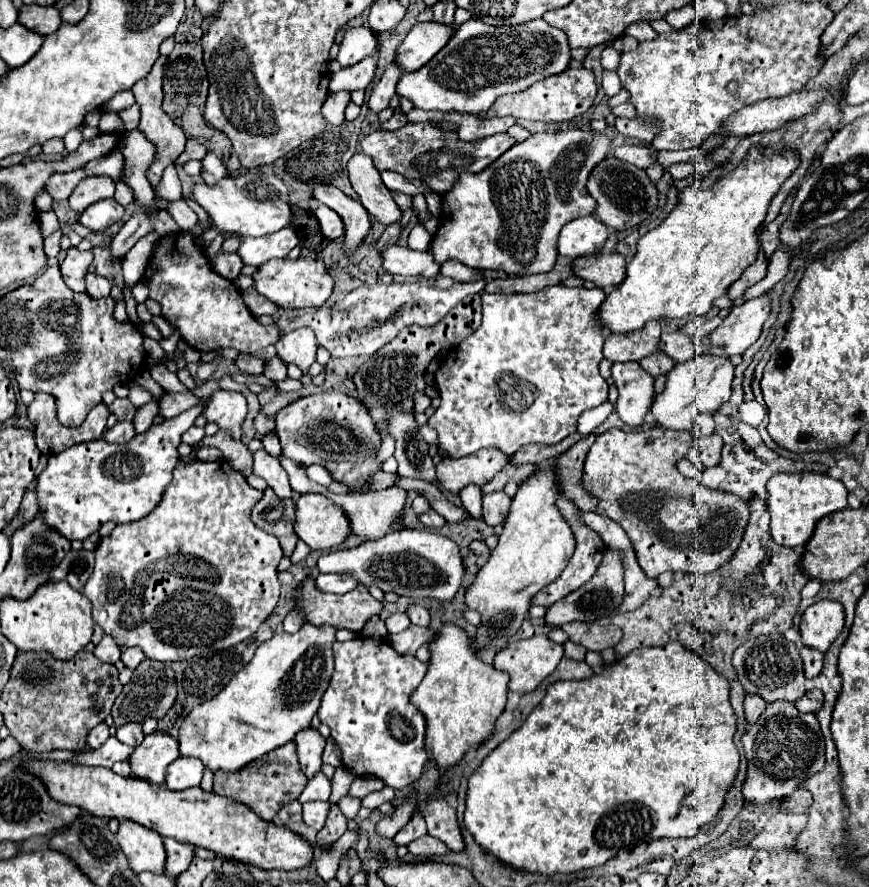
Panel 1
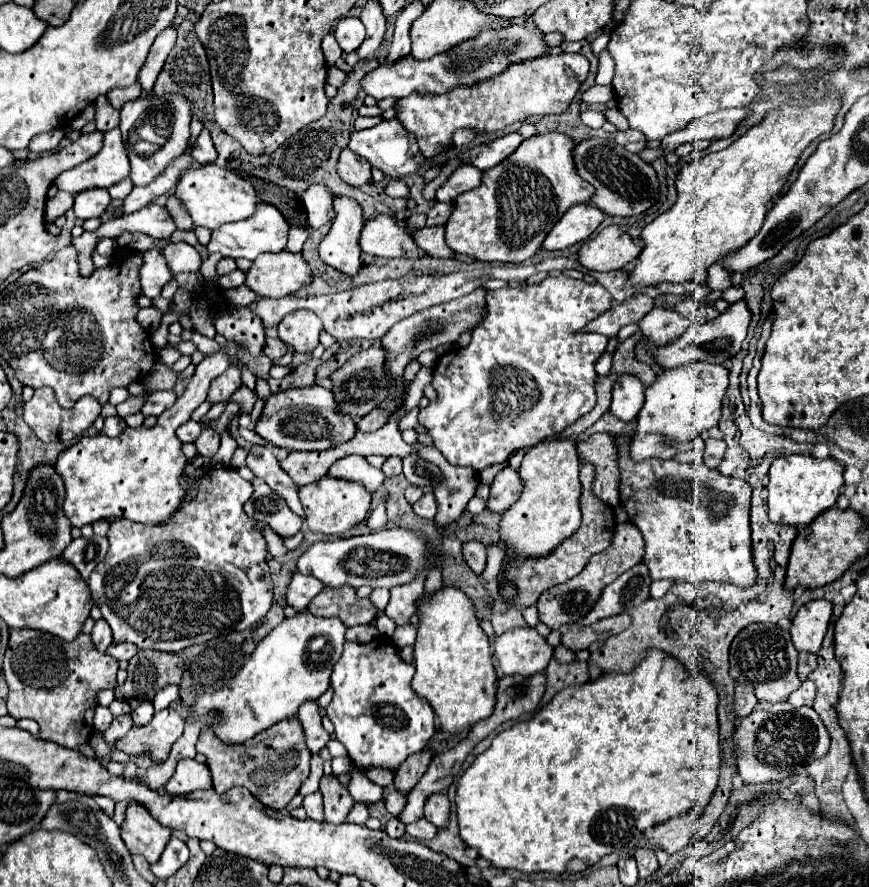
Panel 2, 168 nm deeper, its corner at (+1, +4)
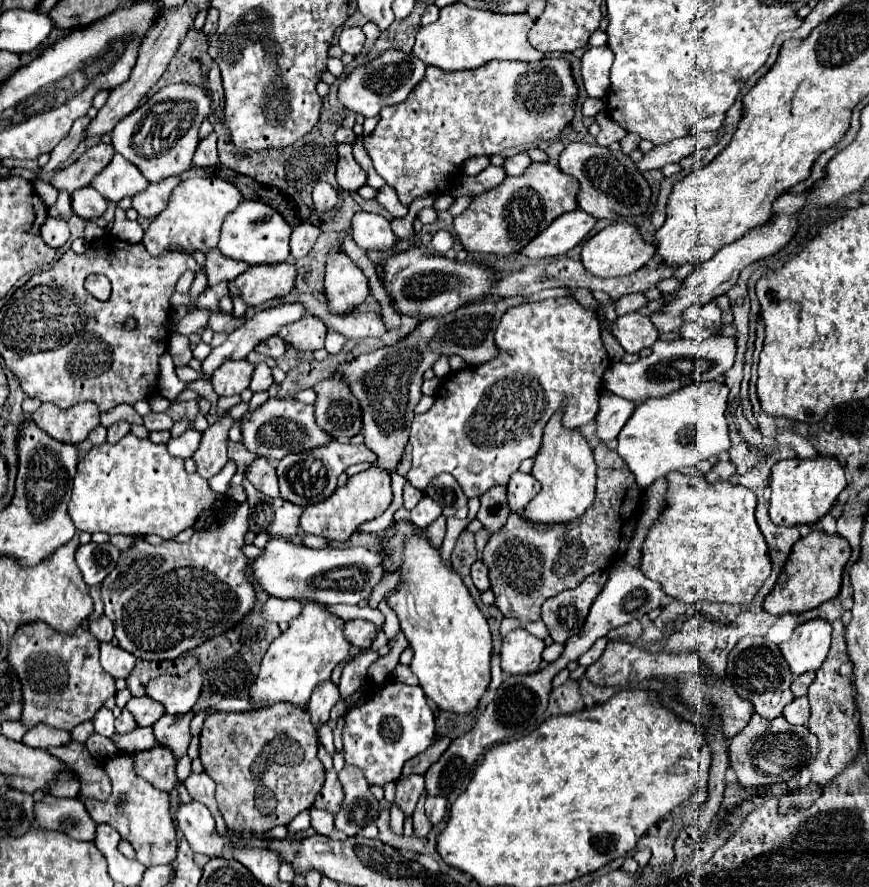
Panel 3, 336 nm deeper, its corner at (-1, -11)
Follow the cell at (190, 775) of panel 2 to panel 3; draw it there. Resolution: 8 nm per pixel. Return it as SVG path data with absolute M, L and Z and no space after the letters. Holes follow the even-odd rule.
M198 801L180 803L176 811L176 821L178 821L178 827L184 831L190 847L196 853L204 853L210 857L222 853L224 841L216 833L214 819L206 805Z

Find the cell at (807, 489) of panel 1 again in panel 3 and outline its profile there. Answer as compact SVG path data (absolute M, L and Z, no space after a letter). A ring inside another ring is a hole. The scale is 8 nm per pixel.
M818 457L812 461L788 459L772 467L770 475L770 519L780 527L816 525L836 503L838 495L846 489L846 477L842 465L832 457Z

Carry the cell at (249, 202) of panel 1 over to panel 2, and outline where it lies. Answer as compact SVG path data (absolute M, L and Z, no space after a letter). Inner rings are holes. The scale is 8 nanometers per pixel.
M204 164L198 168L190 168L178 182L174 196L182 202L182 206L186 208L186 212L192 216L192 222L196 226L204 226L204 228L218 228L226 222L236 222L236 220L244 220L246 216L254 214L254 204L258 204L258 194L254 190L254 186L240 178L238 174L218 168L216 164Z

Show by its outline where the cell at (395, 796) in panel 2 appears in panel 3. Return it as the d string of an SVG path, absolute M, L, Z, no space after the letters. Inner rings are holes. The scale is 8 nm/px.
M410 775L410 777L400 777L396 781L396 799L394 805L402 809L406 817L412 815L420 795L424 791L424 777L422 775Z

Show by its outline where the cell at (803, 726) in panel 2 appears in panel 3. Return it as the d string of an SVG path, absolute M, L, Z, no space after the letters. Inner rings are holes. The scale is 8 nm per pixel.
M752 715L750 723L730 741L728 747L730 767L736 771L742 787L762 787L790 781L816 757L816 751L818 739L806 727L790 725L784 717L768 721L760 715Z

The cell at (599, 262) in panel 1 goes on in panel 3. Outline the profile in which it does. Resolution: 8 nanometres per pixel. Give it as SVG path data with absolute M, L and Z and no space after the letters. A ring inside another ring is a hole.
M614 223L596 233L584 247L582 247L582 263L584 267L596 275L596 277L624 277L632 271L644 267L652 255L656 253L656 247L650 243L644 243L638 229L628 223Z

